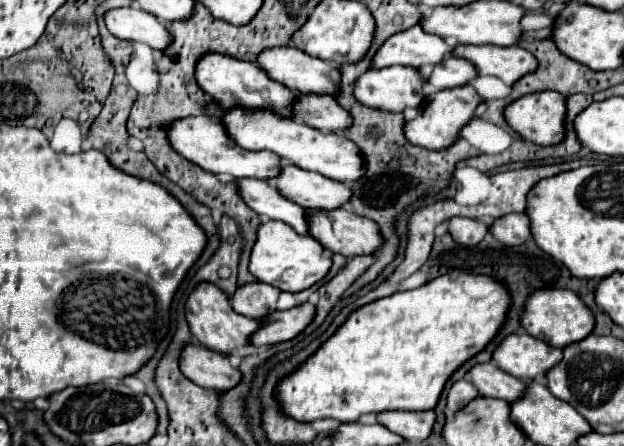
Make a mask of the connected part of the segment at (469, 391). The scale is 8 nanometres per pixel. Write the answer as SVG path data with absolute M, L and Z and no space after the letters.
M458 380L452 384L450 392L448 392L448 404L446 404L446 416L452 418L456 412L460 412L460 408L464 408L464 404L472 398L476 400L476 396L480 396L480 392L476 392L476 388L466 382L466 380Z

